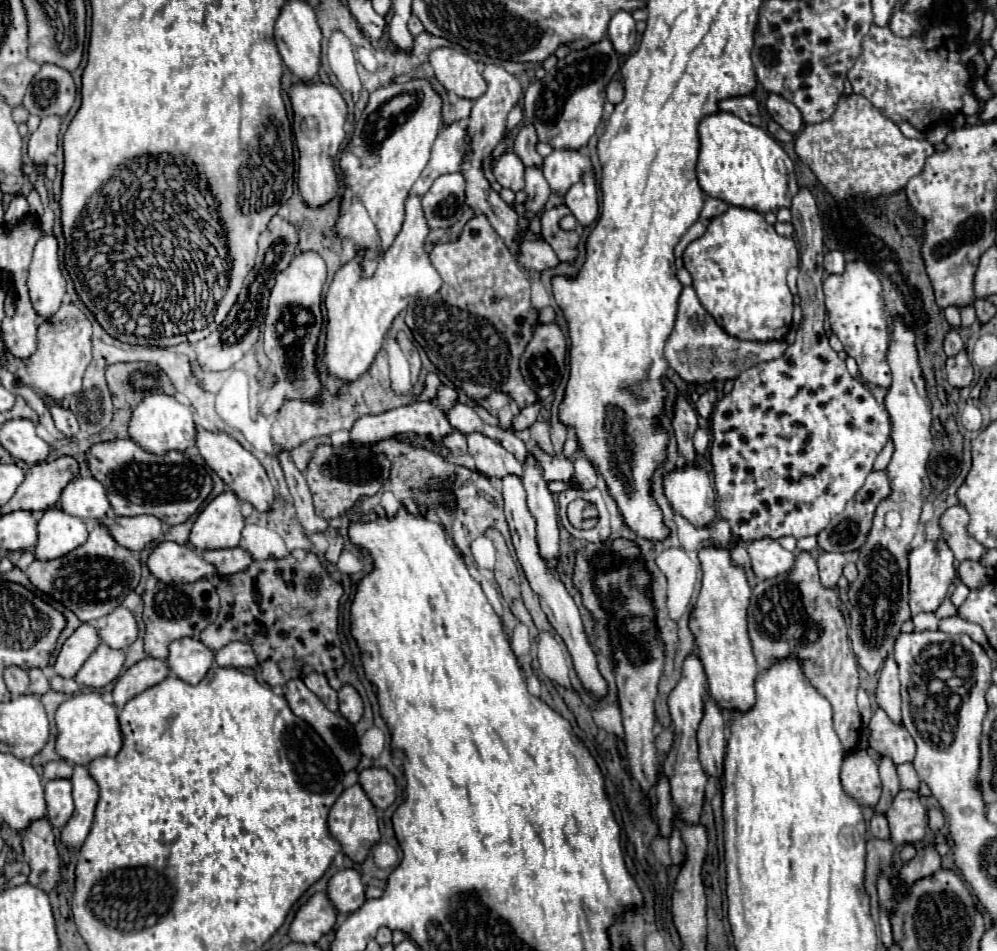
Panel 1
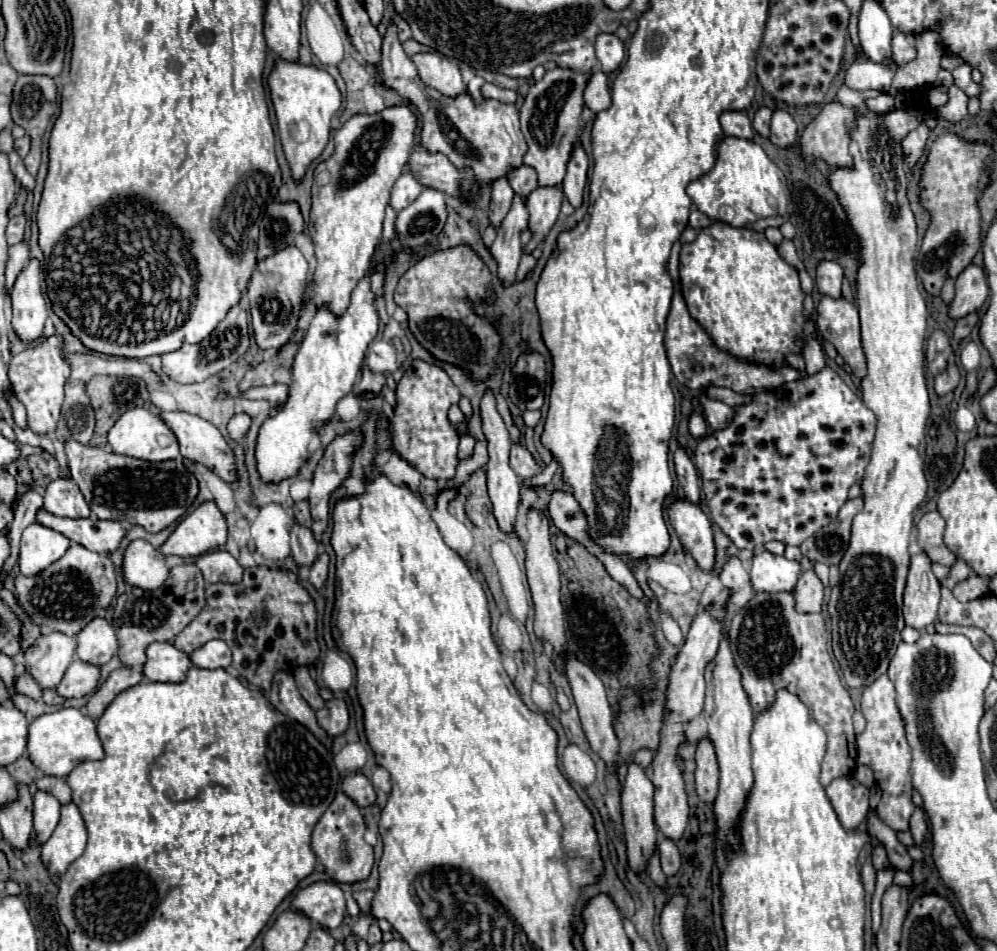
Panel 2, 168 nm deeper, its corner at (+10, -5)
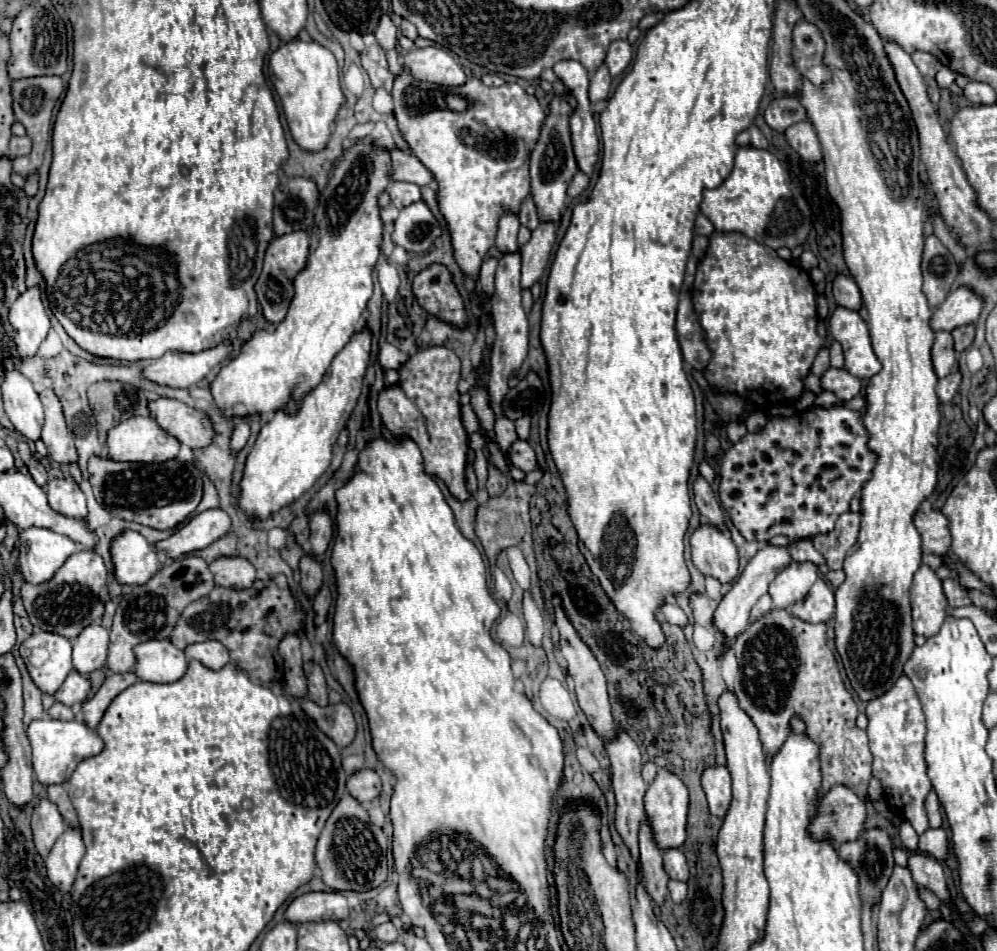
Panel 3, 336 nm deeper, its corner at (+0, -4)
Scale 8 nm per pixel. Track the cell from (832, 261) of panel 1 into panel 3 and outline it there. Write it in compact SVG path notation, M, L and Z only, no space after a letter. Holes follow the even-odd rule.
M836 275L834 277L834 281L832 281L832 293L834 293L836 303L842 305L842 307L858 311L860 305L862 305L860 289L854 283L854 279L848 277L848 275Z

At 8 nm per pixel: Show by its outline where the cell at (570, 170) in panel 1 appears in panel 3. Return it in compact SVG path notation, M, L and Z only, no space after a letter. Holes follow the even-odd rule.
M542 221L534 231L532 239L520 247L522 253L522 287L532 287L544 273L550 259L552 245L556 241L556 223Z

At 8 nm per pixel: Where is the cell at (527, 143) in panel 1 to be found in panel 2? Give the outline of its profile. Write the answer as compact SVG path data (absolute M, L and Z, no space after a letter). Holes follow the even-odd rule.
M520 166L516 168L510 178L508 178L512 190L516 192L516 196L520 198L528 198L528 194L532 194L536 188L538 188L538 182L536 182L536 172L528 166Z

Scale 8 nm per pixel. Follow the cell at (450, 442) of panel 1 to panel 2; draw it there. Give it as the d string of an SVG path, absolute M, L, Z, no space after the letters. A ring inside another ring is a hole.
M414 360L404 372L402 380L396 386L396 406L394 418L390 424L392 430L392 448L412 464L422 476L434 480L454 478L458 466L458 432L448 420L448 410L460 400L460 392L450 380L450 376L424 360Z

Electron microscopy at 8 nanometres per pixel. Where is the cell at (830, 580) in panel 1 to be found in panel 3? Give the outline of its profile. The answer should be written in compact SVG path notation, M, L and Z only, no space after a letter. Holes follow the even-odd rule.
M818 579L810 593L794 603L790 607L790 611L802 619L802 621L808 621L808 623L820 623L820 621L828 621L832 615L834 615L834 591L832 587L824 581L824 579Z

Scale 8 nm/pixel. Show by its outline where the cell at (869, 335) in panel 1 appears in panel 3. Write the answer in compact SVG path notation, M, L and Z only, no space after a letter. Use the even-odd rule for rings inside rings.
M836 307L830 315L830 333L836 341L840 341L844 349L844 369L850 371L854 377L870 379L882 369L872 351L866 321L858 315L858 311Z

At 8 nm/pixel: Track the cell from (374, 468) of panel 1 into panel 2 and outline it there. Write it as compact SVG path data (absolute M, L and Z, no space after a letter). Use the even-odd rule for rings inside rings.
M304 500L304 502L296 502L296 504L292 506L292 512L294 512L294 520L296 520L300 526L310 528L312 520L310 520L310 506L308 506L306 500Z

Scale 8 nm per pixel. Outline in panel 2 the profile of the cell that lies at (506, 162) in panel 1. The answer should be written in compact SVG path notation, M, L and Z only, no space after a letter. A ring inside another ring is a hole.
M498 178L492 184L492 200L490 200L490 210L488 210L490 226L494 226L496 230L500 228L502 220L506 218L506 214L510 210L512 200L514 200L514 190L510 188L508 180L506 178Z

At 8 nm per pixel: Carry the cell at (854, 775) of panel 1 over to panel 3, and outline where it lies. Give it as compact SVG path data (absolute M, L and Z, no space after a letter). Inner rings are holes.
M832 787L818 805L818 817L810 823L810 833L816 839L826 835L834 837L836 843L856 841L864 829L866 803L850 787Z

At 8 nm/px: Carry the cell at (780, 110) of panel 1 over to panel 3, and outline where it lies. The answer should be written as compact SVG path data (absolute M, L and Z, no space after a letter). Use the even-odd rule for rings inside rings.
M800 121L790 125L790 129L784 131L784 137L788 141L788 145L804 159L810 163L816 163L822 159L822 149L820 149L820 141L814 133L814 127L810 121Z

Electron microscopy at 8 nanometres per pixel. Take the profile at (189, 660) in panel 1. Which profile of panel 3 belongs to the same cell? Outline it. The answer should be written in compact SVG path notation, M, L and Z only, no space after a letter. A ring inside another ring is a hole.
M146 641L136 645L136 675L142 681L152 683L174 683L182 679L188 669L188 659L184 651L176 649L172 641Z

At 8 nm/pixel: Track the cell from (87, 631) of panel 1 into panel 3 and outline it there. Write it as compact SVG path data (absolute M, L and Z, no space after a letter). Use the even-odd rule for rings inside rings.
M36 633L20 645L20 655L40 691L54 695L72 671L72 643L56 633Z

